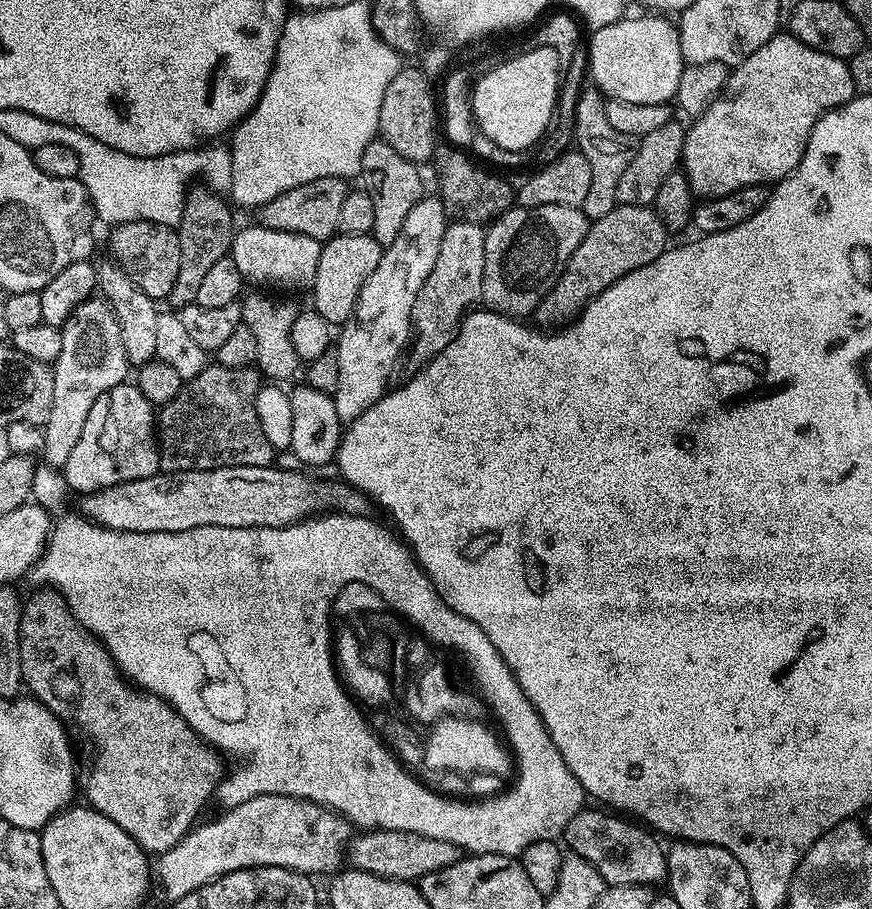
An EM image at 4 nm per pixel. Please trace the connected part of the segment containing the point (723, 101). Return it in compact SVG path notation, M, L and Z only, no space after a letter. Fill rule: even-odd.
M777 34L770 42L766 42L750 58L746 58L741 64L735 65L729 71L728 81L724 83L724 88L712 99L710 106L704 109L699 116L691 121L692 125L687 125L684 134L684 144L682 147L682 171L688 181L688 187L697 197L707 198L710 196L721 196L730 194L739 188L750 188L753 186L772 186L781 180L785 180L791 172L795 172L802 154L806 150L806 142L814 130L814 126L820 121L820 117L826 112L831 112L834 108L839 108L841 104L848 103L854 95L854 82L850 78L850 70L847 63L836 56L831 56L825 52L814 50L805 44L799 44L790 34Z

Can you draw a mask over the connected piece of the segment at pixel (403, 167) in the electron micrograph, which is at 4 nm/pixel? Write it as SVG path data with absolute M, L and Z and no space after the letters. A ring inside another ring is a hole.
M383 138L369 142L362 154L359 179L364 180L363 191L368 193L370 202L374 202L374 226L371 235L382 246L387 246L398 238L398 230L402 230L402 222L406 214L410 214L413 206L422 199L425 191L420 181L420 172L413 161L408 160L394 146L390 146ZM421 191L421 192L420 192Z

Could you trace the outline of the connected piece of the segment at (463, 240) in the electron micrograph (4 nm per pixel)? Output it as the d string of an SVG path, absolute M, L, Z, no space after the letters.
M457 220L449 223L442 234L442 246L438 246L438 259L434 270L422 282L418 298L412 307L412 331L408 345L398 354L388 375L389 385L399 386L421 372L446 346L450 346L461 320L480 300L482 270L484 269L484 233L479 223Z

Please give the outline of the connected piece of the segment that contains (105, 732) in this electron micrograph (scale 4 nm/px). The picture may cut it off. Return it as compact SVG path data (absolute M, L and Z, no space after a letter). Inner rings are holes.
M36 590L36 593L29 600L25 599L23 601L18 633L18 655L20 657L20 675L23 687L25 689L29 688L32 691L29 693L39 700L45 708L49 708L65 725L77 724L80 727L81 734L92 743L92 765L88 768L88 777L85 780L83 777L82 780L82 796L84 792L85 798L88 799L85 801L92 809L95 812L100 812L106 818L110 818L110 822L122 826L122 830L126 830L126 834L134 840L136 845L144 849L145 853L159 854L169 852L181 838L187 836L192 831L197 823L196 815L203 810L204 803L208 799L210 801L213 799L217 786L226 776L224 764L222 761L216 760L216 756L218 757L217 751L205 744L193 731L192 727L163 698L153 696L152 693L139 689L125 679L120 669L117 668L116 663L112 661L112 655L105 650L103 644L92 633L79 624L75 611L71 607L68 609L67 602L60 595L61 593L56 590Z

